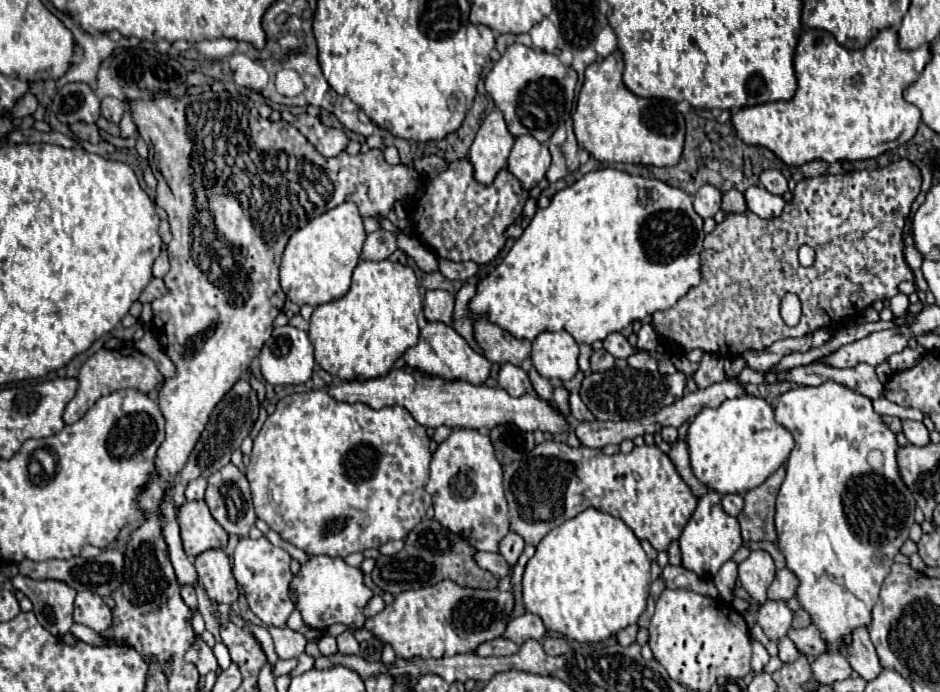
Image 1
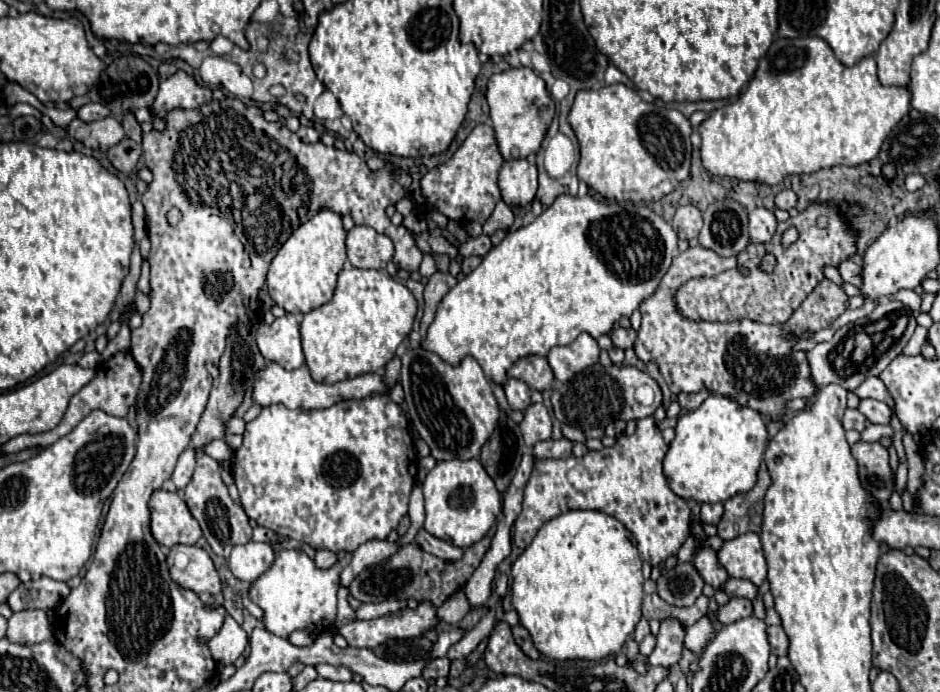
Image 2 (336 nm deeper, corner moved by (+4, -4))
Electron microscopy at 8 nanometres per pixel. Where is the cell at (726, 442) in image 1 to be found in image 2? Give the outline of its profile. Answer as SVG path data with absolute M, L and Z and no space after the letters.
M709 396L697 410L679 416L675 440L663 460L663 472L669 488L697 502L725 502L735 494L749 492L757 482L757 470L763 460L769 436L759 412L737 406L727 396Z

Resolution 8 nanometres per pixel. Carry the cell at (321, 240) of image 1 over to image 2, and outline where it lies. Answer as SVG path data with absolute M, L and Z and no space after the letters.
M321 210L309 222L301 224L291 238L279 248L267 274L267 290L277 306L287 312L307 314L333 298L337 286L337 274L343 268L347 232L341 216L333 210Z

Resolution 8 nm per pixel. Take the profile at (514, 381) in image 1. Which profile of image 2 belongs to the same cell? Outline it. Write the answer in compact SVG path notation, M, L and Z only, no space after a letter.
M509 378L505 384L505 396L507 396L507 402L511 406L511 410L525 410L529 404L531 404L531 390L525 382L517 380L517 378Z

